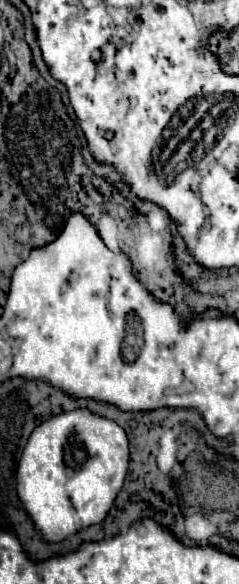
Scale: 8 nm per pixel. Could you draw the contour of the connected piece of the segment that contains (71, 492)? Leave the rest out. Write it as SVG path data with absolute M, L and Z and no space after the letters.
M74 410L64 412L62 416L54 416L46 424L40 424L32 434L22 452L16 480L18 480L18 498L40 530L46 542L62 542L70 534L76 534L92 524L104 520L108 510L114 504L116 494L122 488L124 476L128 470L128 438L126 432L112 420L102 416L94 416L90 410Z

